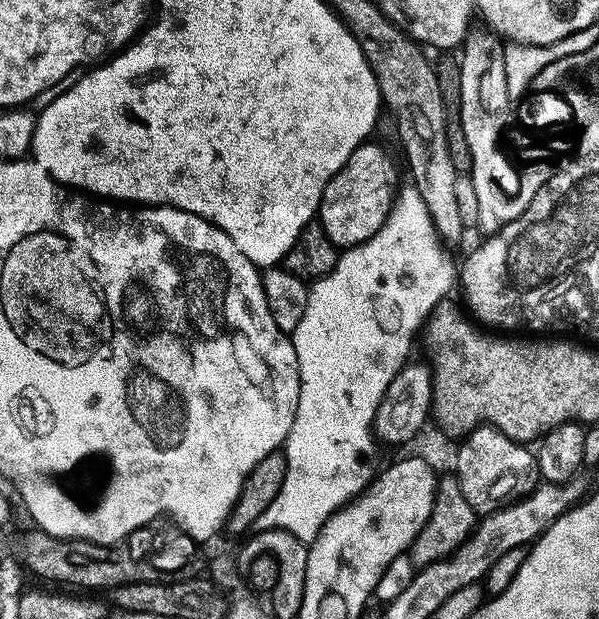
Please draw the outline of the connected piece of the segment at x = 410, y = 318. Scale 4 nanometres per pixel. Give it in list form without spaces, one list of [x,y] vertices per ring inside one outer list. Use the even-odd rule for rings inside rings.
[[[415,187],[404,188],[397,193],[393,212],[383,228],[370,241],[343,251],[331,276],[313,281],[308,314],[304,314],[304,322],[300,322],[292,334],[300,362],[300,406],[284,445],[284,486],[276,502],[272,502],[260,522],[254,524],[255,533],[287,532],[309,546],[326,523],[341,508],[358,499],[376,479],[374,463],[378,460],[380,444],[374,427],[388,386],[392,386],[396,374],[400,374],[411,359],[414,335],[423,331],[434,309],[449,297],[446,295],[453,288],[455,291],[460,280],[459,269],[450,261],[450,252],[439,239],[424,198]]]

